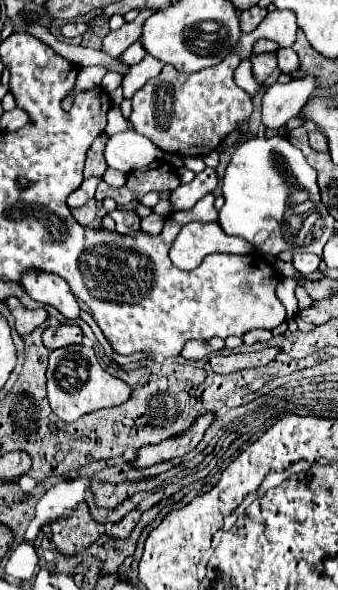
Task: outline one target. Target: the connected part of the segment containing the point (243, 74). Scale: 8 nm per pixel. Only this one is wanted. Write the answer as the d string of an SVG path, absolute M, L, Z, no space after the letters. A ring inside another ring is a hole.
M242 60L240 66L236 68L236 82L238 82L238 86L248 88L252 96L258 92L260 86L258 86L258 82L252 76L252 64L250 64L250 60Z

